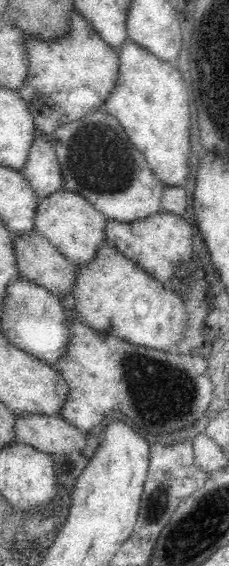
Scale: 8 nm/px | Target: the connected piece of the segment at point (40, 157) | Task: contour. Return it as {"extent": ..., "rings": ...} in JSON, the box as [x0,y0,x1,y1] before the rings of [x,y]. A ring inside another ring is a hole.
{"extent":[20,135,63,199],"rings":[[[39,135],[34,139],[28,160],[20,171],[40,199],[63,189],[61,166],[47,137]]]}

